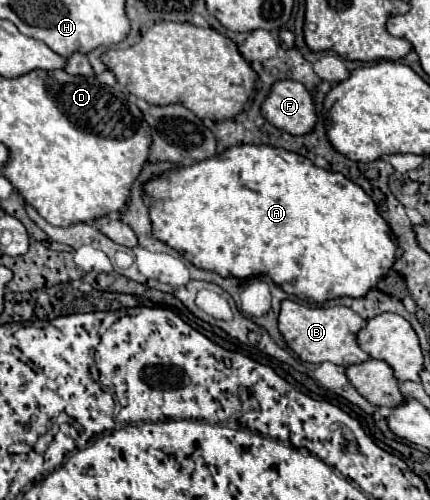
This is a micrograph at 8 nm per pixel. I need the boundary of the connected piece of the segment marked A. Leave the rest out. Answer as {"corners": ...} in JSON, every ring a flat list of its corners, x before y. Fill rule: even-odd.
{"corners":[[234,146,234,148,228,148,228,150,224,150,222,154,218,154,214,158,196,162,192,166,180,166,176,170,164,172,158,178,152,178,150,182,144,184,144,192,146,192,144,202,150,206,150,220,152,220,154,238,158,238,158,240,170,244,174,250,182,252,182,256,186,256,186,260,190,260,194,266,204,268,204,270,214,270,220,276,234,276,234,278,268,276,284,292,294,294,304,302,312,300,316,304,322,304,322,302,334,300,338,296,362,298,372,288,376,288,376,284,388,274,388,270,392,268,396,258,402,254,402,248,398,246,392,228,388,226,388,222,378,212,372,198,358,184,348,180,344,174,330,172,330,170,324,170,324,168,316,166,312,160,302,158,300,154,280,150,280,148,272,148,272,146]]}

